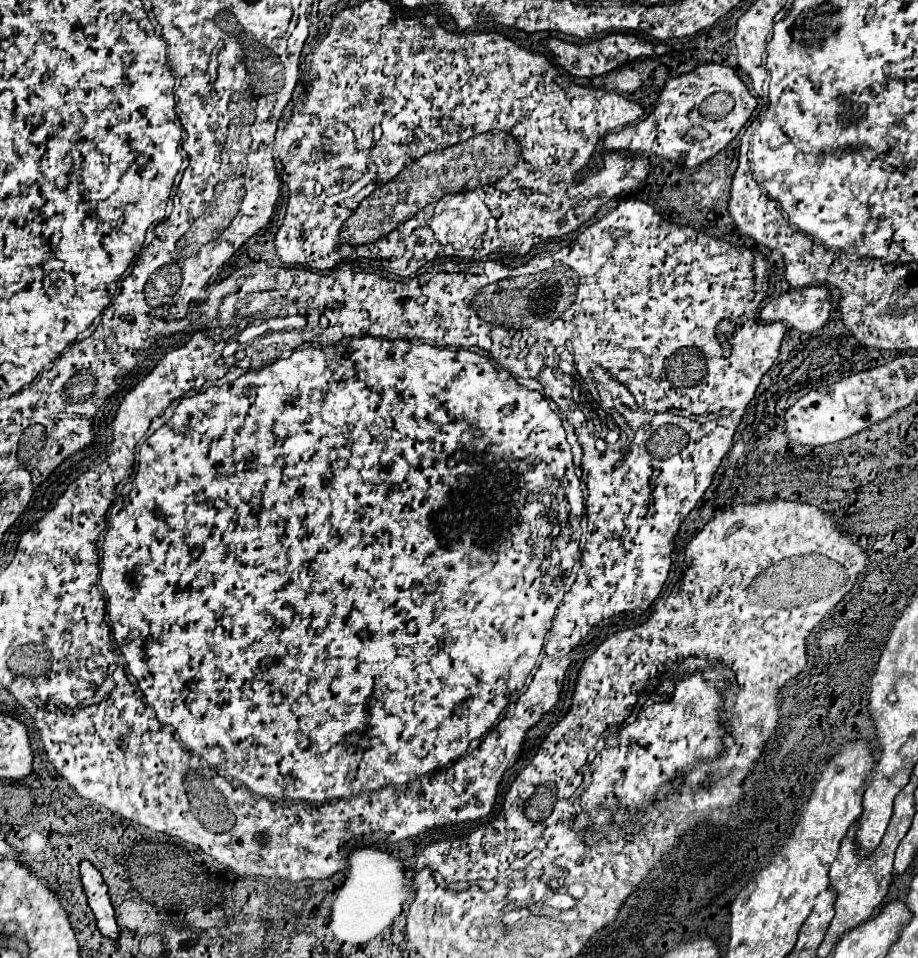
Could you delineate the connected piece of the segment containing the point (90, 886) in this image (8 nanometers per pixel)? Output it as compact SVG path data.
M86 860L80 864L80 874L82 874L82 884L88 896L88 904L96 916L96 926L100 934L116 942L120 938L120 930L114 918L114 908L108 898L108 886L104 886L100 872Z

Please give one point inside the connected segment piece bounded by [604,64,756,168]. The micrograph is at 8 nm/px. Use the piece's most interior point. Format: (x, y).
(713, 96)

